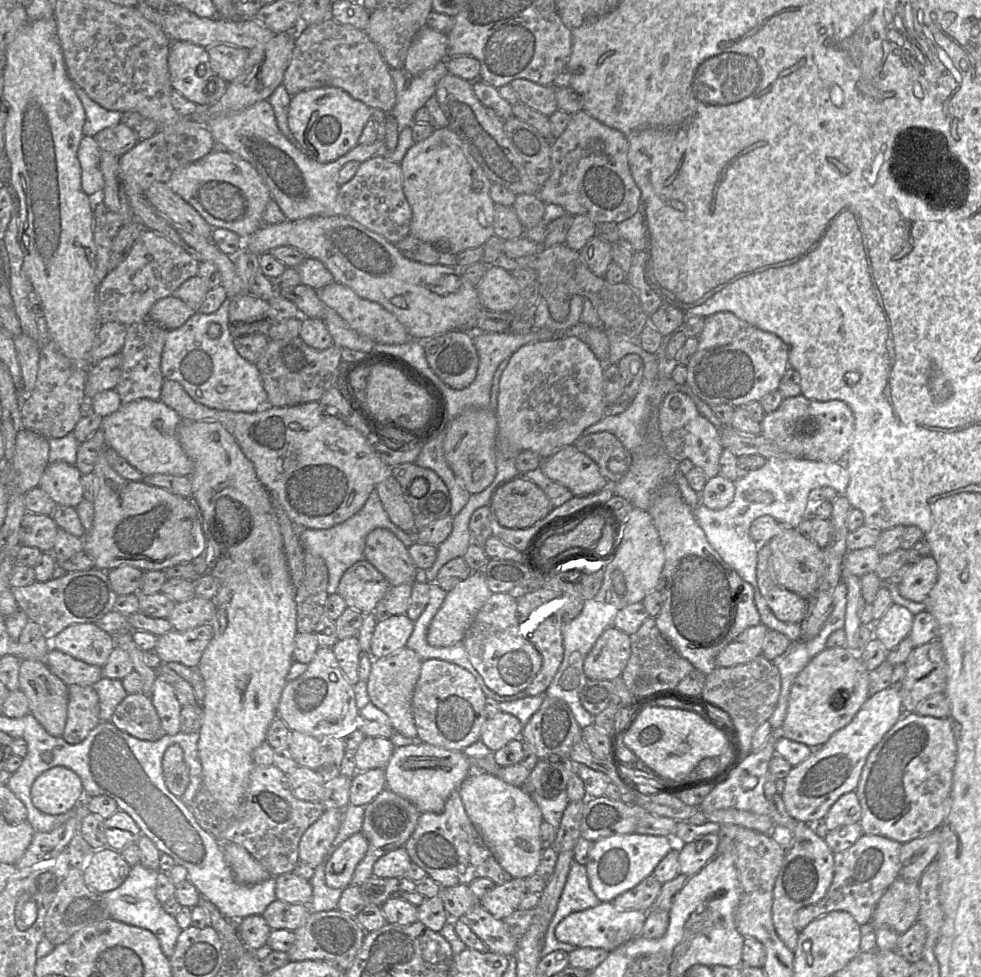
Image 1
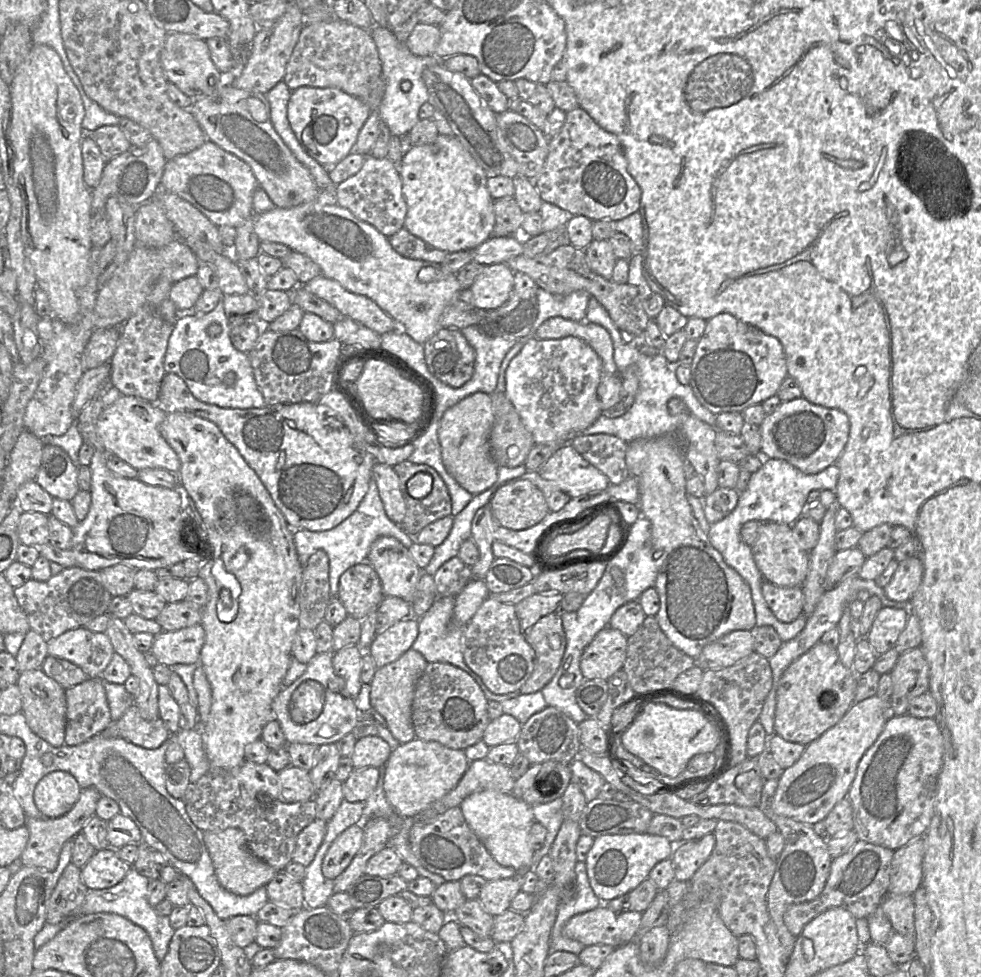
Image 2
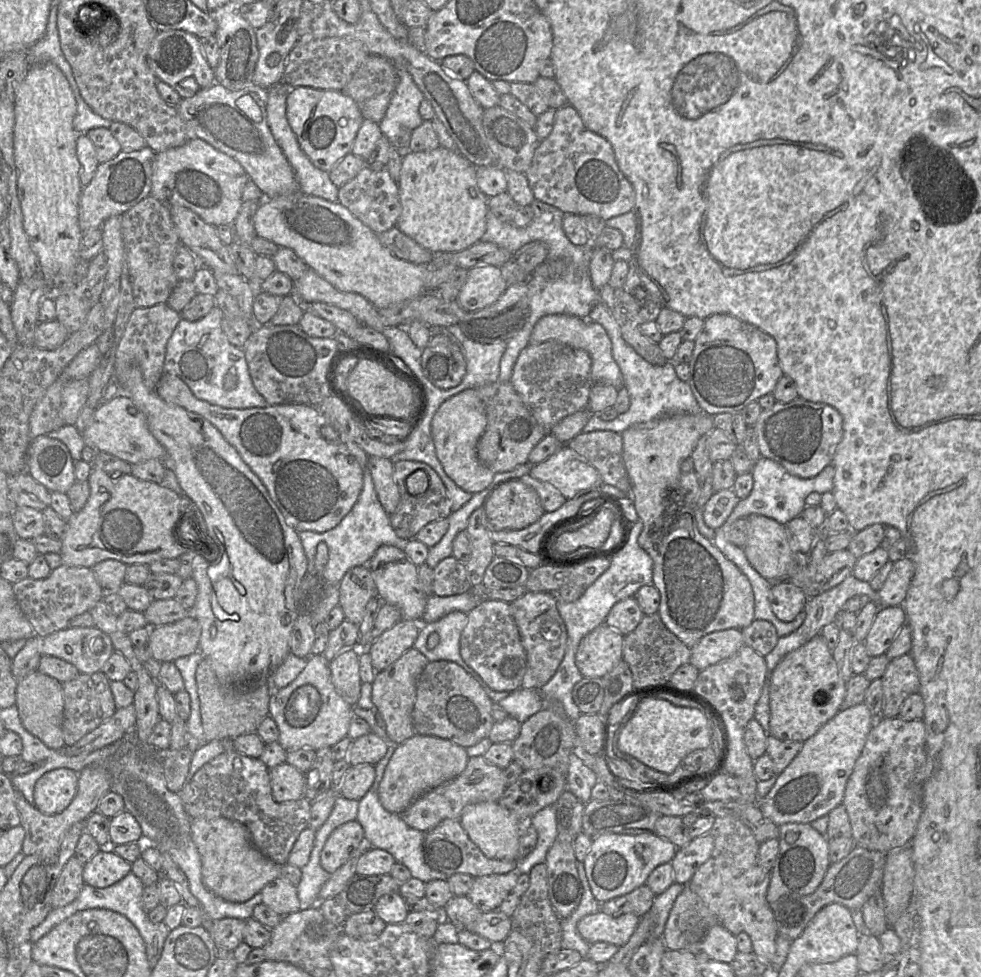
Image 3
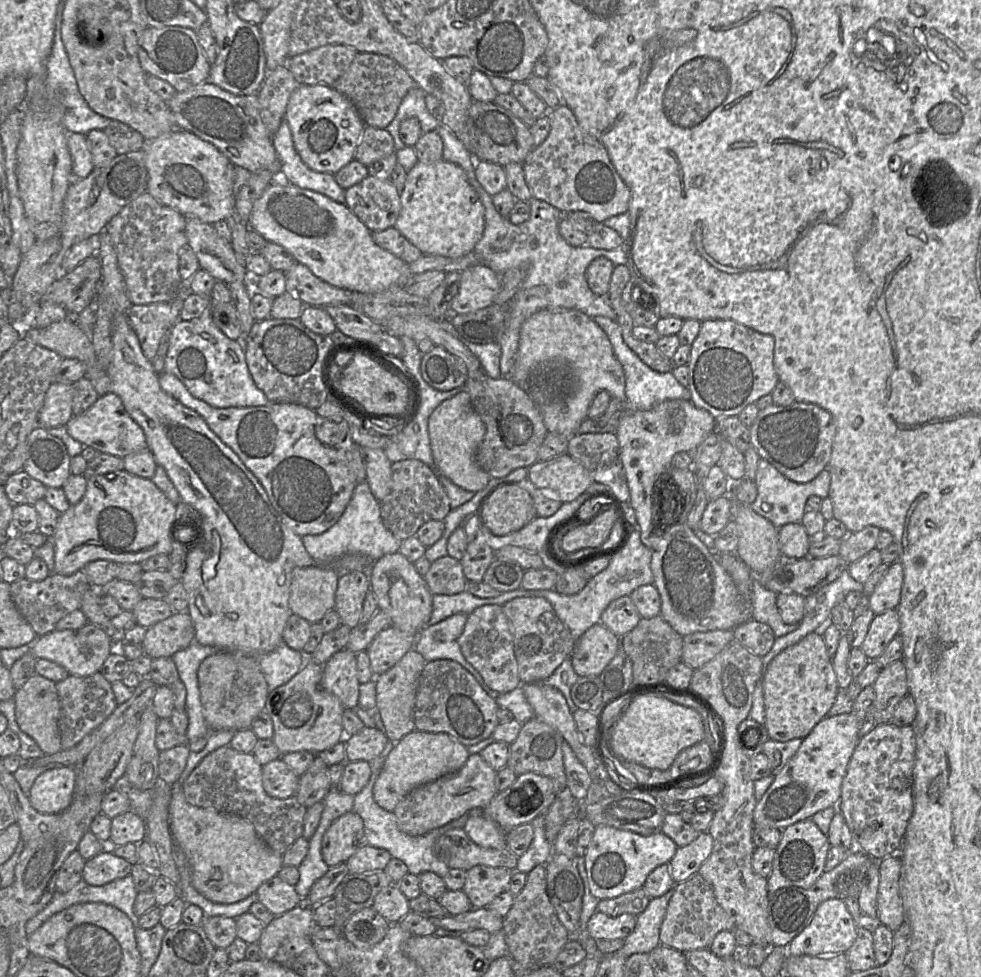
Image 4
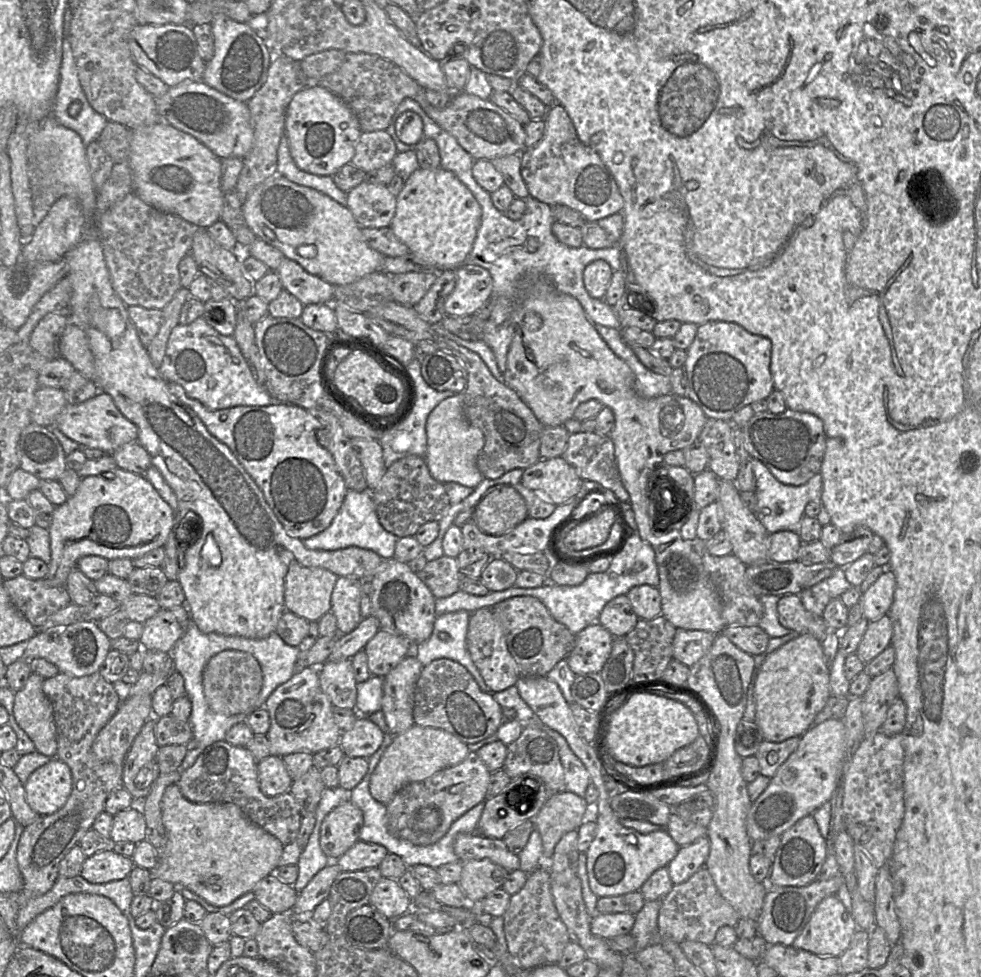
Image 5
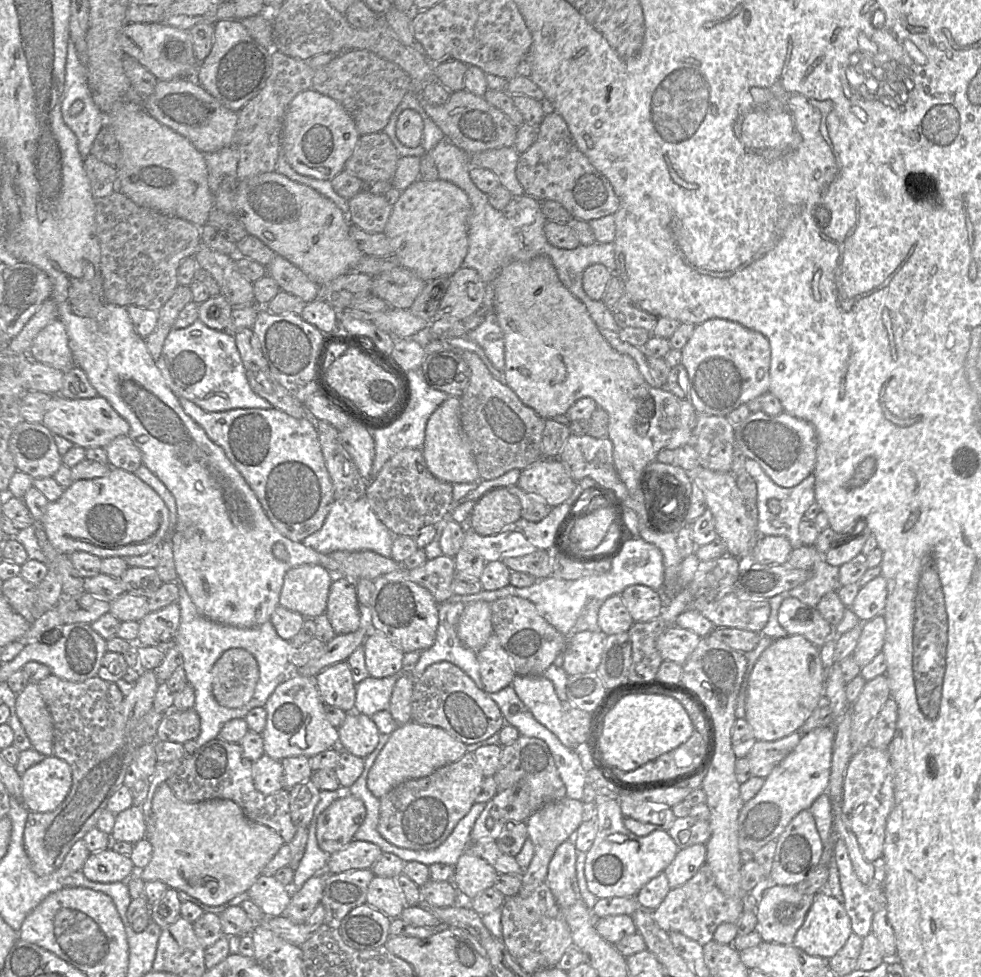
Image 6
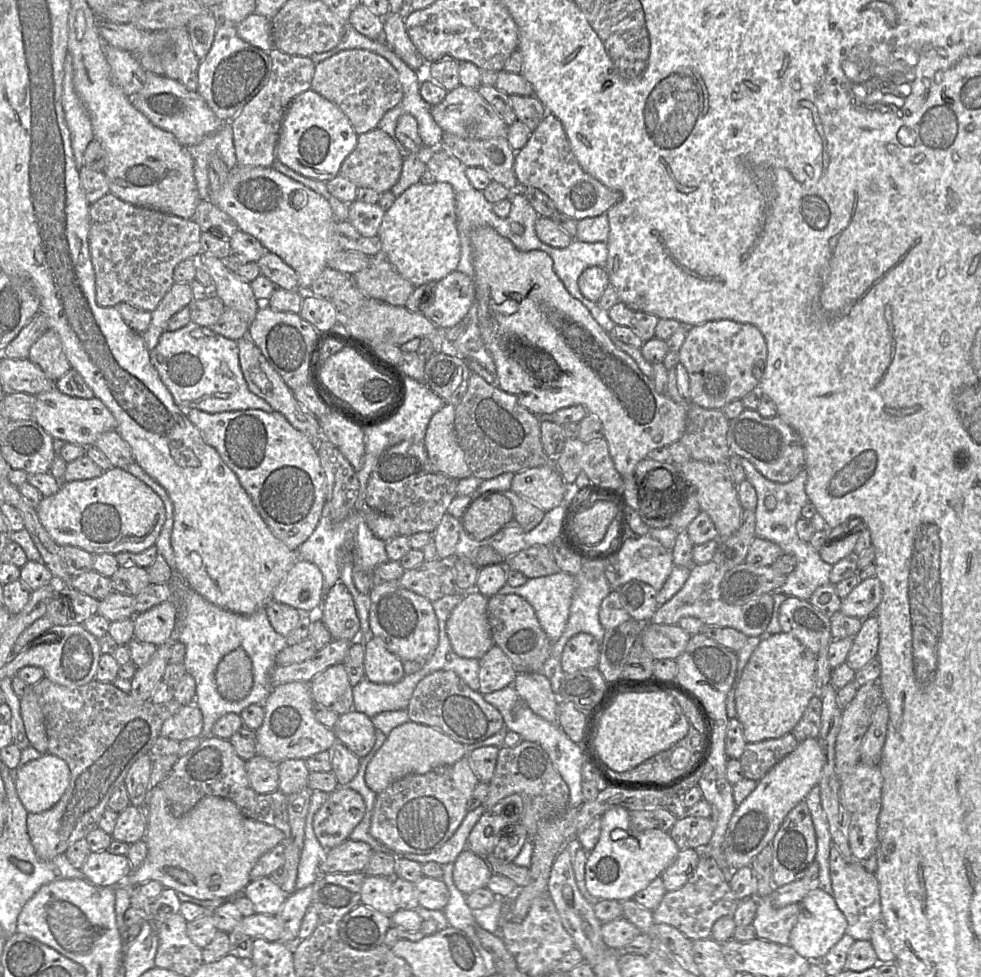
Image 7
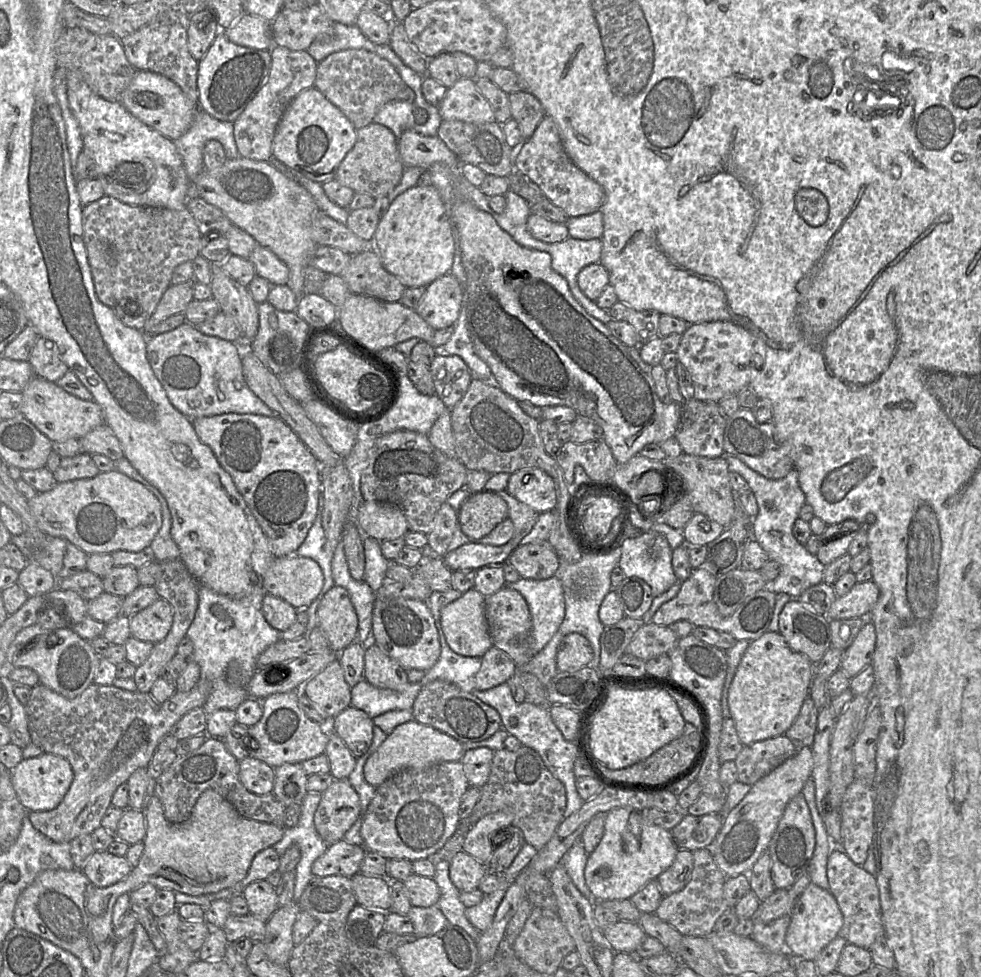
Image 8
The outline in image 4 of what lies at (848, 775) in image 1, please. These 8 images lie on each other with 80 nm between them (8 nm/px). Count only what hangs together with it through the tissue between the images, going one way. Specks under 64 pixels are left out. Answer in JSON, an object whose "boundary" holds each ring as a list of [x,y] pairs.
{"boundary":[[[844,713],[823,718],[802,740],[797,752],[789,759],[774,781],[757,801],[753,812],[754,826],[764,826],[783,830],[786,827],[808,818],[828,807],[836,807],[841,796],[841,785],[848,763],[860,740],[861,720],[853,713]]]}

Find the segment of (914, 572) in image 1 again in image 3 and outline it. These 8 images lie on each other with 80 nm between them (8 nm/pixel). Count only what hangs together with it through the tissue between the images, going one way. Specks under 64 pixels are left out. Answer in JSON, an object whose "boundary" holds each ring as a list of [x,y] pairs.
{"boundary":[[[908,557],[894,562],[886,581],[878,591],[882,606],[903,604],[914,570],[914,564]]]}

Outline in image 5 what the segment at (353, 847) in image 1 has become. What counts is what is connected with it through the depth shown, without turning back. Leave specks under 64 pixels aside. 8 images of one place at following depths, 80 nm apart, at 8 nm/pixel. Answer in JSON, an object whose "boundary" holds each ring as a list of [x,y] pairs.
{"boundary":[[[350,800],[335,807],[323,819],[320,827],[320,847],[335,861],[359,841],[363,812]]]}

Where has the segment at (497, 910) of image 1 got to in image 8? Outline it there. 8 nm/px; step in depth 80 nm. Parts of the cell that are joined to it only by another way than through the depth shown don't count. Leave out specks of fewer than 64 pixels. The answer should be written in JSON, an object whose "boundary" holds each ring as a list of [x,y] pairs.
{"boundary":[[[459,851],[449,863],[450,880],[460,892],[478,890],[479,883],[487,873],[485,864],[464,851]]]}

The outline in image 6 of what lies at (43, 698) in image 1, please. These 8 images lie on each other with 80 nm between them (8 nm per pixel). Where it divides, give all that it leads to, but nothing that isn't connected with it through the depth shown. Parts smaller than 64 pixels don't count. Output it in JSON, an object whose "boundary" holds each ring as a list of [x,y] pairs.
{"boundary":[[[29,682],[26,688],[16,695],[16,714],[32,748],[48,757],[53,755],[53,720],[37,683]]]}

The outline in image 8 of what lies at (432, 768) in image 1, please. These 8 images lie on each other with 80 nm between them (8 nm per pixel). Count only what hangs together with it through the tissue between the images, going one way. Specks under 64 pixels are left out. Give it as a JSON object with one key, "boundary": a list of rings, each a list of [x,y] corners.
{"boundary":[[[415,720],[397,726],[367,760],[364,766],[366,781],[379,787],[396,772],[403,769],[426,769],[440,763],[461,761],[465,746],[453,737]]]}

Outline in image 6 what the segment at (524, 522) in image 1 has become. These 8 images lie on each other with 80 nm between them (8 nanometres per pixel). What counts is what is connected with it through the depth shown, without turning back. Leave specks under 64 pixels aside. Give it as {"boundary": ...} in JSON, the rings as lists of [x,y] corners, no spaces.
{"boundary":[[[501,488],[476,500],[467,528],[482,536],[496,535],[522,518],[521,510],[518,497]]]}

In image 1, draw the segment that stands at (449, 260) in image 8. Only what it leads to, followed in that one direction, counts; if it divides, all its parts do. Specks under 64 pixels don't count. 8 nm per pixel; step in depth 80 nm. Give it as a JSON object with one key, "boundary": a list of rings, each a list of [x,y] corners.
{"boundary":[[[448,127],[435,128],[423,141],[415,142],[399,163],[403,192],[412,210],[410,235],[423,242],[439,245],[455,255],[469,248],[482,246],[494,233],[494,205],[490,197],[492,182],[471,156],[468,147]]]}

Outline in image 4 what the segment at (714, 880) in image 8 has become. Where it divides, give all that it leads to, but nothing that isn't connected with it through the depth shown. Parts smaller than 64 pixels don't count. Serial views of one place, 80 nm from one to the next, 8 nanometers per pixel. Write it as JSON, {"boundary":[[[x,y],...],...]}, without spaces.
{"boundary":[[[697,872],[684,882],[674,884],[674,892],[660,929],[660,943],[688,953],[709,948],[719,932],[734,929],[734,918],[717,902],[712,885]]]}

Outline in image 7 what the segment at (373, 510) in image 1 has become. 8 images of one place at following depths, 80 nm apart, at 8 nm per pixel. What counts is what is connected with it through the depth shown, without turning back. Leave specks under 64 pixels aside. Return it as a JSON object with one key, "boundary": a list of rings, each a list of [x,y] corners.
{"boundary":[[[326,504],[323,508],[323,512],[321,518],[319,520],[318,525],[312,534],[304,541],[303,544],[297,550],[299,559],[308,560],[316,563],[320,568],[323,578],[323,600],[326,594],[329,592],[331,587],[333,587],[336,582],[340,581],[340,566],[338,562],[338,552],[340,550],[347,550],[347,552],[353,552],[353,566],[358,565],[361,567],[366,573],[373,575],[374,569],[383,563],[389,561],[387,552],[386,552],[386,542],[378,537],[376,537],[372,531],[369,529],[366,524],[363,512],[359,512],[357,510],[352,511],[344,520],[340,522],[333,522],[329,514],[329,506]]]}

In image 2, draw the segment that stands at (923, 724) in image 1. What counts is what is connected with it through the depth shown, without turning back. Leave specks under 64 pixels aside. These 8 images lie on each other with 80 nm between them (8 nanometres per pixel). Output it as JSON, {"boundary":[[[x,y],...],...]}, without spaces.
{"boundary":[[[910,714],[892,716],[858,763],[847,797],[853,810],[853,830],[859,840],[896,851],[923,837],[935,810],[944,742],[936,719]]]}

